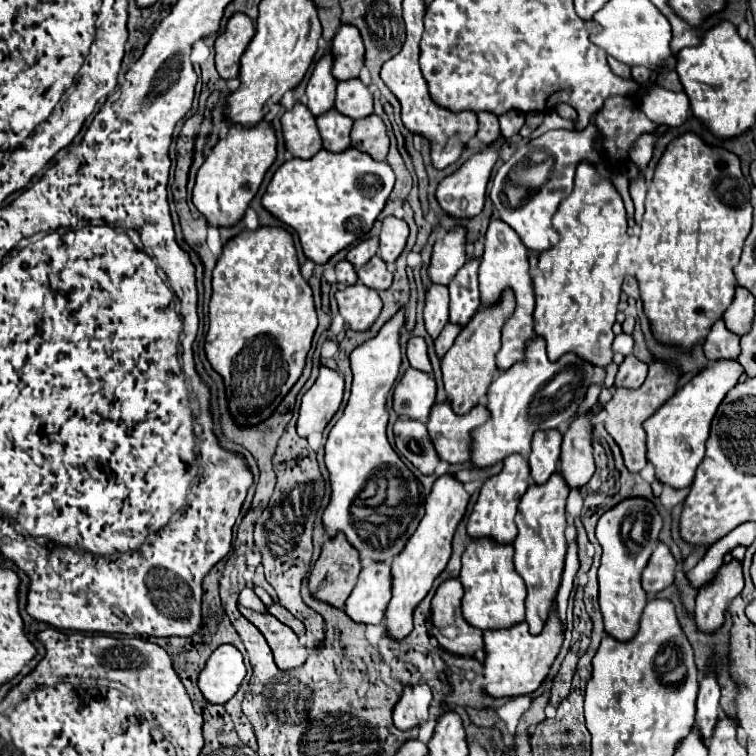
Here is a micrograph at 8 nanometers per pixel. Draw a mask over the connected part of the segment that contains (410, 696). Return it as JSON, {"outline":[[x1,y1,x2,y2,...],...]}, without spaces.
{"outline":[[425,685,405,687,401,699,393,709,393,723,401,731,409,731,413,727,421,727,429,719,431,705,431,689]]}

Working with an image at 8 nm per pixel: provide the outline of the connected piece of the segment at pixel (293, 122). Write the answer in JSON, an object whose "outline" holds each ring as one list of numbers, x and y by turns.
{"outline":[[295,103,291,111,281,117,285,147,293,157,313,157,323,145,315,125,315,115,307,105]]}

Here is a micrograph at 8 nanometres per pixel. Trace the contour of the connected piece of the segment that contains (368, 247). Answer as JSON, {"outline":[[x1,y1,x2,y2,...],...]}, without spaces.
{"outline":[[369,237,369,239,357,243,357,245,347,253,347,261,351,261,351,263,355,265,355,269,359,269,359,267,365,265,377,251,379,251,379,237]]}

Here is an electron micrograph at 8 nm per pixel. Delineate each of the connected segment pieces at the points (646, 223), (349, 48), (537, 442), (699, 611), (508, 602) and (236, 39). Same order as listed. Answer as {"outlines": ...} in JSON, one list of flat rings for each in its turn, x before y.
{"outlines":[[[693,131,675,137,661,155,647,189,639,235,639,271,635,275,651,329,661,341,691,349,697,341,707,337,709,327,715,321,713,315,723,315,725,307,733,301,737,287,733,267,739,263,743,241,751,231,753,207,749,201,749,189,751,187,741,173,739,157,725,147,707,145]],[[343,23,333,37,331,51,335,57,333,75,339,81,359,77,359,71,365,65,365,47,357,27,353,27,351,23]],[[559,429,537,431,533,435,529,467,531,467,531,477,535,483,545,483,545,479,549,479,553,471,557,471,561,437,563,435,559,433]],[[739,559,723,563,711,581,703,583,697,595,695,619,699,629,715,631,723,623,727,603,743,591,743,565]],[[479,537,469,541,463,553,463,567,459,579,465,589,463,615,473,627,483,631,501,629,525,619,527,587,525,581,521,581,521,575,515,571,513,553,515,549,511,543,497,543,491,537]],[[235,13,227,21,227,29,215,41,215,63,223,79,233,79,239,75,239,59,245,47,255,35,255,23,245,13]]]}

